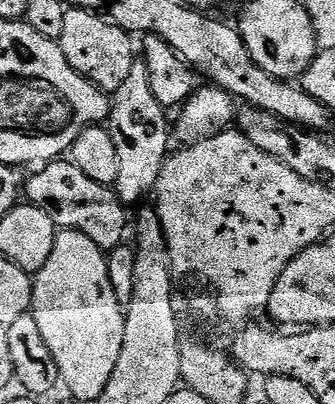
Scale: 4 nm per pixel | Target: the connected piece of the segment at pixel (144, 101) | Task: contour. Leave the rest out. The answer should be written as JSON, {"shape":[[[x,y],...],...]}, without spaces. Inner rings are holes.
{"shape":[[[134,62],[130,66],[130,74],[126,82],[111,93],[110,107],[106,127],[114,138],[114,147],[118,149],[118,178],[114,191],[120,203],[125,206],[139,205],[156,191],[156,183],[162,174],[164,161],[170,155],[168,136],[170,140],[169,113],[154,96],[150,88],[150,70],[142,62]]]}

